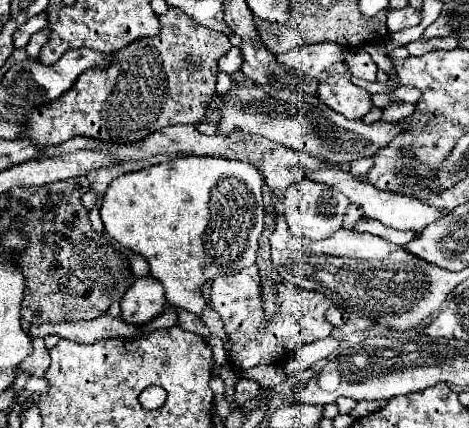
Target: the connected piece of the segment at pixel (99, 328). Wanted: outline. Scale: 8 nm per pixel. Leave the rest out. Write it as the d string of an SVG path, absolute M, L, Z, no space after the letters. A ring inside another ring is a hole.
M98 317L92 321L80 321L80 323L44 323L44 325L30 325L28 335L46 339L48 335L58 335L60 339L76 341L76 343L96 343L100 339L120 337L120 339L132 339L132 335L138 329L132 329L132 325L124 325L120 317Z

